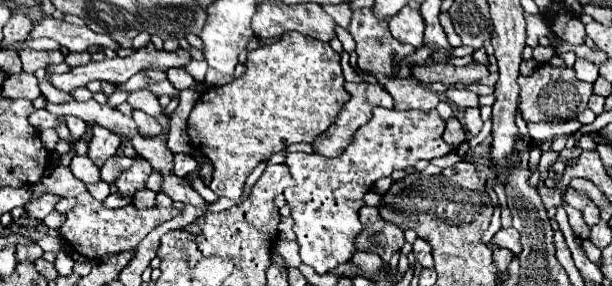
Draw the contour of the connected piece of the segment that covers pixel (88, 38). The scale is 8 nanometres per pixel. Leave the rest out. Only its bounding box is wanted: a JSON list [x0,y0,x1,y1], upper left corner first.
[29,17,119,51]

